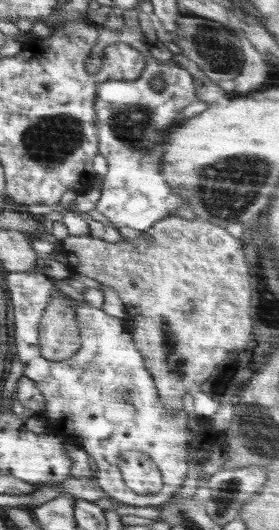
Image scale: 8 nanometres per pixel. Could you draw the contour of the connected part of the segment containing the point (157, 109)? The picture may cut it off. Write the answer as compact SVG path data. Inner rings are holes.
M97 25L98 46L125 42L139 50L145 58L142 76L134 81L112 80L96 85L95 117L98 132L98 153L106 158L107 173L102 180L101 196L96 210L112 227L126 227L137 231L148 230L154 222L170 216L176 208L186 208L186 197L172 193L170 183L162 175L162 156L166 152L164 134L168 128L181 123L180 111L198 101L192 74L178 63L158 61L150 54L153 45L143 36L139 26L124 25L119 32ZM152 80L162 80L164 87L154 89Z

